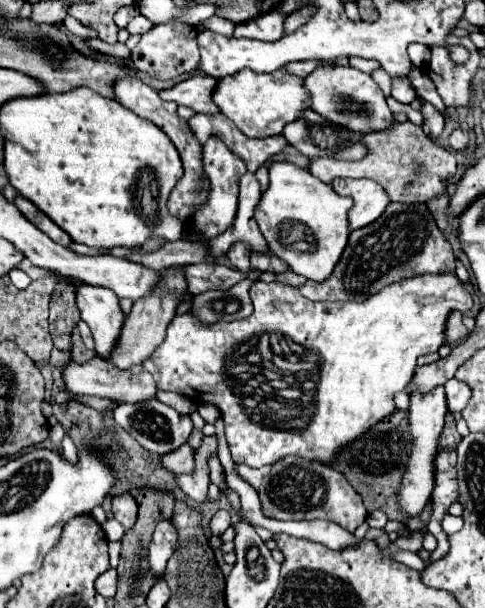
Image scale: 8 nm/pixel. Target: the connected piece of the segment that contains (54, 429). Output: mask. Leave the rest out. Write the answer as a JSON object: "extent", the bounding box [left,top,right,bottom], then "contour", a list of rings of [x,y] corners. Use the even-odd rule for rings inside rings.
{"extent":[49,424,65,457],"contour":[[[56,424],[50,427],[49,438],[52,441],[55,449],[58,451],[61,457],[64,457],[63,448],[61,445],[62,439],[65,435],[65,431],[60,424]]]}

